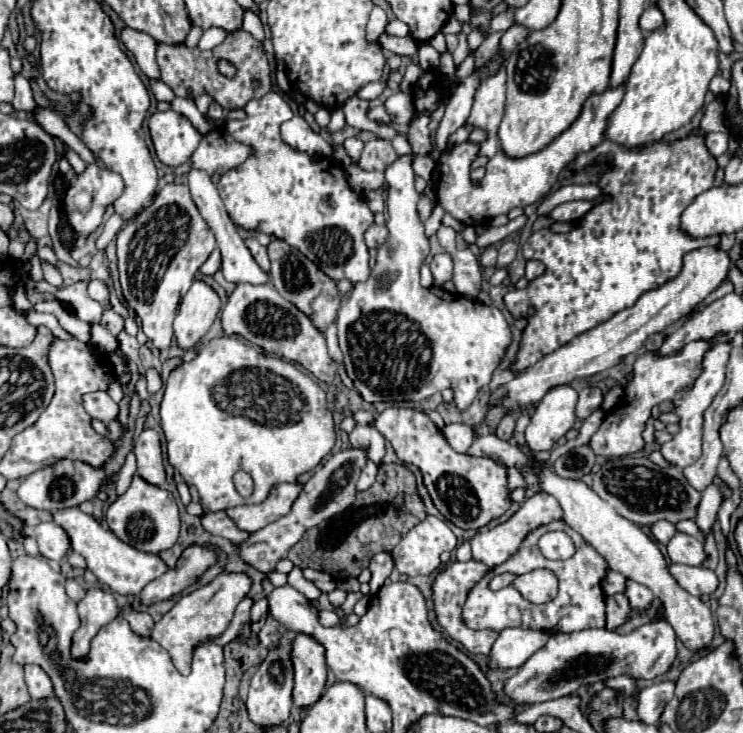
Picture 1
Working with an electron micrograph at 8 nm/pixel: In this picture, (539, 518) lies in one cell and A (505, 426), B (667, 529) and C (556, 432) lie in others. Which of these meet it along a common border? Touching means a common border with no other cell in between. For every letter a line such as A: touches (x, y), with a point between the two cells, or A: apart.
A: apart
B: apart
C: apart

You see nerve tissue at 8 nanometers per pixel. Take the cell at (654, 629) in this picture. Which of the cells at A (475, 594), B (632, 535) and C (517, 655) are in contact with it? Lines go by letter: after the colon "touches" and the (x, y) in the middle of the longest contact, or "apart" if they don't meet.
A: touches (577, 630)
B: touches (668, 621)
C: touches (537, 650)

